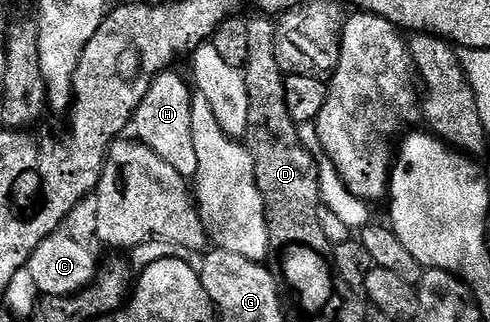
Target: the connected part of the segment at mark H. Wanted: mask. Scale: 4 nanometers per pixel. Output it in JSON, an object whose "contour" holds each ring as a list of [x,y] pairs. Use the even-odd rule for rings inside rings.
{"contour":[[[177,70],[160,72],[151,84],[151,90],[143,98],[131,121],[132,131],[140,143],[146,144],[167,166],[179,170],[179,174],[186,178],[196,177],[199,157],[195,152],[195,138],[191,134],[191,108],[194,93],[191,84],[177,73]]]}

